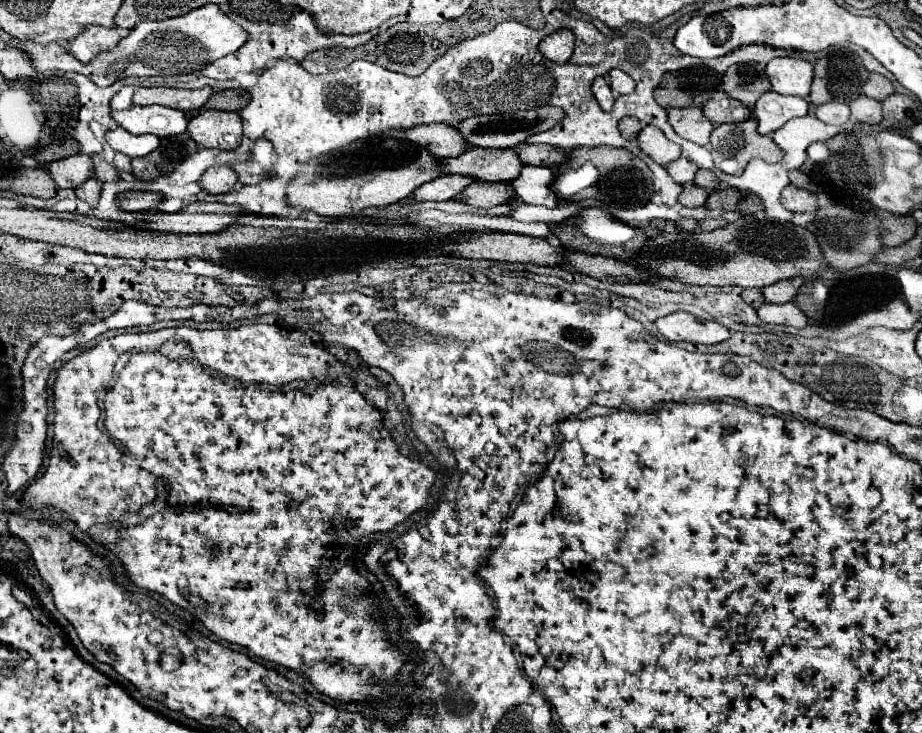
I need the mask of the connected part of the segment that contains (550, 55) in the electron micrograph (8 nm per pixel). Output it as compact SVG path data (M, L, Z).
M568 29L556 31L548 37L544 37L540 41L538 49L552 63L566 63L574 51L574 35Z

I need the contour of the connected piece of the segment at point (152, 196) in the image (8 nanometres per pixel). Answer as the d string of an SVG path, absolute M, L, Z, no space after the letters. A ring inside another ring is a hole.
M126 191L118 195L118 205L124 211L154 211L162 201L162 193L142 193L142 191Z

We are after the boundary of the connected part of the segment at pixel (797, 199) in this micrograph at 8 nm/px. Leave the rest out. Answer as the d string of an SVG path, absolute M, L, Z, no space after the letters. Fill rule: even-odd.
M788 185L784 187L782 191L782 205L788 209L788 211L798 211L798 213L812 213L818 209L818 197L810 191L804 191L804 189L798 189L794 185Z

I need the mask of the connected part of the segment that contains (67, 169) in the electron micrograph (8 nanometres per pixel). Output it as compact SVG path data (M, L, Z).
M72 155L60 161L52 161L48 171L60 189L76 189L94 175L94 163L90 155Z

